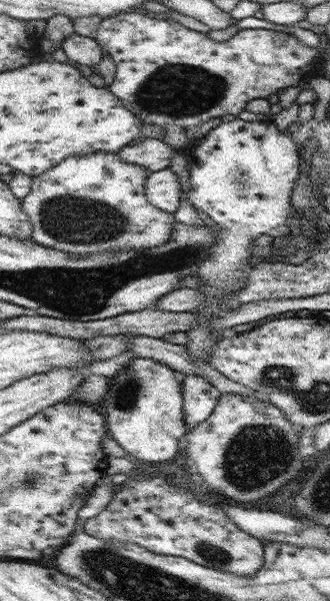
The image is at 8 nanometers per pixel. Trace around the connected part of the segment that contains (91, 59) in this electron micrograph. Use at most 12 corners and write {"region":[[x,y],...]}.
{"region":[[75,31],[62,40],[70,60],[92,69],[104,49],[94,38]]}

